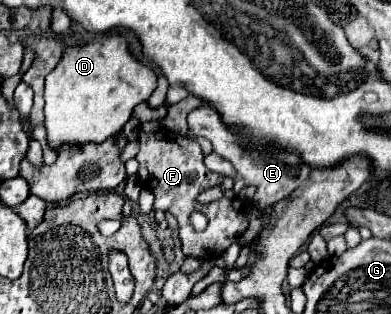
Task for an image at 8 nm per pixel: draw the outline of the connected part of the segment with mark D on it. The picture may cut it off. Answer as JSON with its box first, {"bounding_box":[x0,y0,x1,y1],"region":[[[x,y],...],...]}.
{"bounding_box":[45,34,157,148],"region":[[[109,34],[95,38],[89,44],[69,46],[61,58],[61,62],[51,70],[51,74],[45,78],[45,128],[47,128],[47,140],[51,148],[57,148],[63,142],[75,142],[75,144],[87,144],[87,142],[103,142],[125,126],[125,122],[131,118],[133,108],[141,102],[147,102],[153,90],[157,88],[157,74],[147,64],[141,64],[129,48],[129,42],[123,34]]]}

